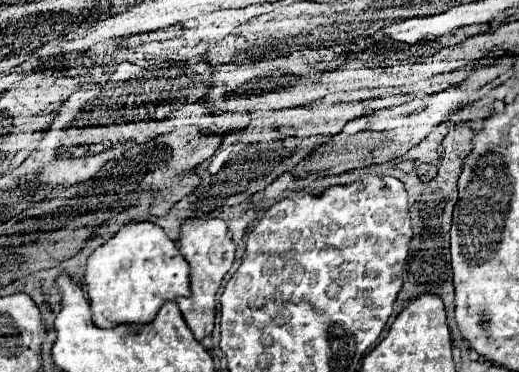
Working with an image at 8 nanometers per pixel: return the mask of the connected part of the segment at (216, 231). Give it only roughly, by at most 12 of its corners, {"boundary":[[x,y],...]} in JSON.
{"boundary":[[185,218],[177,240],[191,294],[175,302],[197,340],[235,258],[221,218]]}

